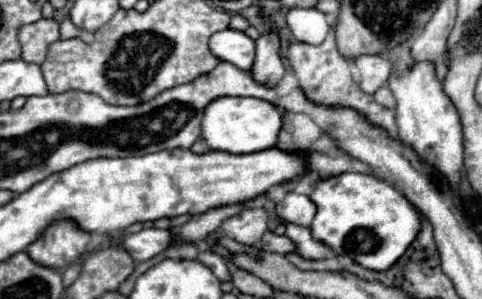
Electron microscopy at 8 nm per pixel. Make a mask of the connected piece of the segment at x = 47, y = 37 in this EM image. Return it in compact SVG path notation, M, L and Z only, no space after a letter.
M41 18L39 22L21 26L19 42L23 48L21 58L27 62L43 62L47 48L59 40L59 24L53 18Z

